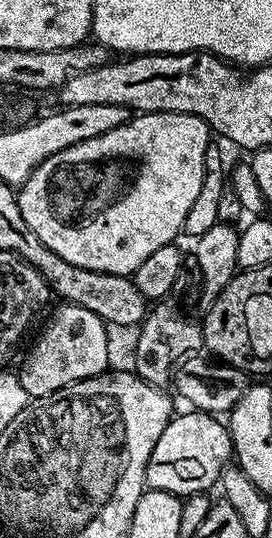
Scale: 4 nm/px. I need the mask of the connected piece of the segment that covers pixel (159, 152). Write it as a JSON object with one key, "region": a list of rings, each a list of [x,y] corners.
{"region":[[[142,112],[134,115],[126,124],[119,126],[119,130],[111,130],[107,134],[99,134],[99,138],[87,138],[87,142],[79,142],[75,146],[67,146],[67,150],[59,150],[59,154],[51,154],[51,158],[43,161],[36,170],[27,178],[25,184],[20,185],[17,192],[19,210],[31,226],[31,230],[63,262],[71,262],[71,266],[83,266],[83,270],[95,270],[103,274],[119,274],[120,276],[132,277],[133,273],[139,270],[155,250],[161,246],[167,246],[177,240],[176,236],[182,235],[187,210],[191,210],[196,196],[199,195],[199,186],[203,186],[203,174],[205,173],[205,151],[211,143],[211,129],[203,118],[196,114],[183,114],[182,112]]]}

